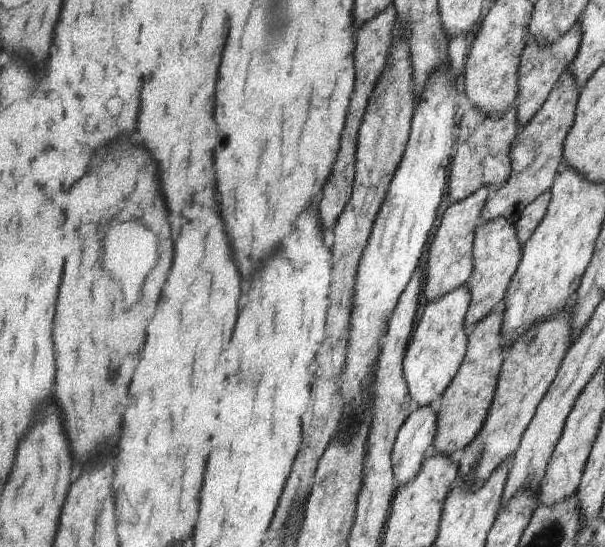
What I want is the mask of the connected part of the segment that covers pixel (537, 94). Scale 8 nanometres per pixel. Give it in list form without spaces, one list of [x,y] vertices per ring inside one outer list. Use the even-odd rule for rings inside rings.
[[[577,20],[565,34],[562,34],[551,44],[539,46],[537,42],[527,41],[517,64],[517,94],[511,103],[513,108],[515,108],[518,128],[525,126],[529,122],[529,119],[545,102],[545,98],[547,98],[549,91],[553,88],[553,84],[557,82],[557,77],[571,67],[580,40],[581,26],[579,26],[579,21]]]

